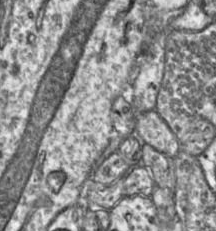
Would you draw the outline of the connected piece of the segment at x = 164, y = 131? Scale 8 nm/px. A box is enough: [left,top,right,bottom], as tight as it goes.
[135,109,180,158]

